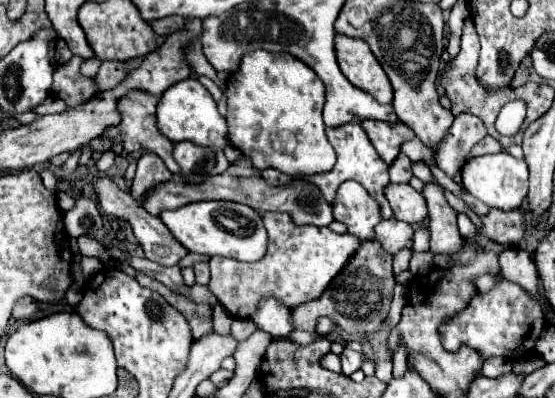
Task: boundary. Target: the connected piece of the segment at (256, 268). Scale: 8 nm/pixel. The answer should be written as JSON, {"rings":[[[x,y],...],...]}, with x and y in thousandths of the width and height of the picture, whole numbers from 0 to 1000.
{"rings":[[[476,535],[476,570],[483,580],[483,631],[461,661],[429,661],[422,651],[382,646],[378,651],[378,731],[404,766],[404,776],[425,796],[443,802],[461,781],[468,746],[497,746],[515,771],[530,776],[541,761],[566,756],[584,736],[595,706],[627,666],[649,621],[649,601],[634,590],[609,590],[591,570],[530,565],[519,535]]]}

